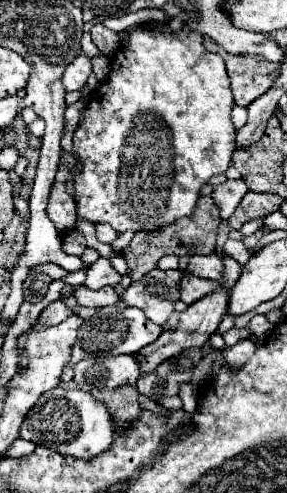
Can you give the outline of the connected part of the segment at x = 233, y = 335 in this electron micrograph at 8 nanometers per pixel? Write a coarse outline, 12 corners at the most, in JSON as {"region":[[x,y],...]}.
{"region":[[247,327],[229,329],[223,333],[227,347],[251,337]]}

